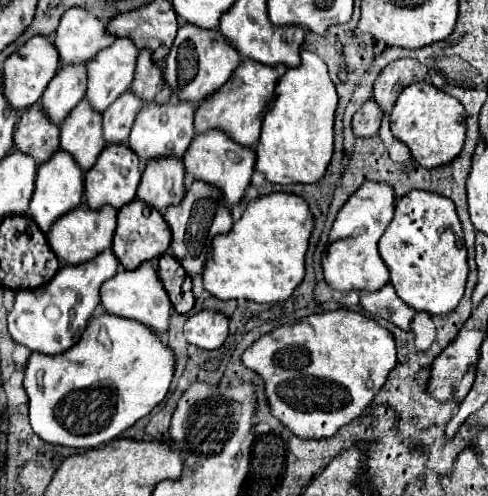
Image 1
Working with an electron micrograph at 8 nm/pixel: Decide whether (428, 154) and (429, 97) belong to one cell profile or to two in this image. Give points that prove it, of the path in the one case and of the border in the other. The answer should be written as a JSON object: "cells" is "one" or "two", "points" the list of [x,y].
{"cells":"one","points":[[431,124]]}

